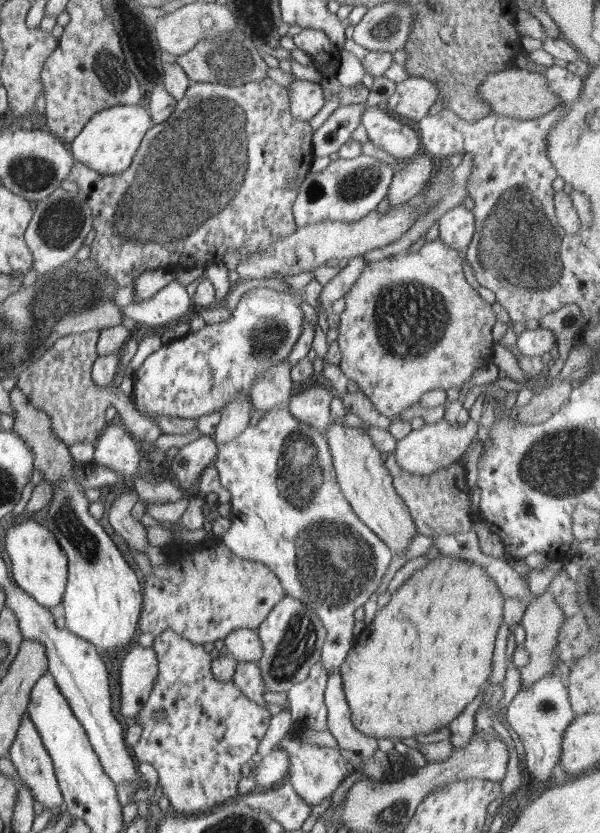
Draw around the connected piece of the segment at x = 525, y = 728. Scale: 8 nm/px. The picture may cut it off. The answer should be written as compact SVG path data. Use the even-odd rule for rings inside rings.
M560 673L545 676L527 689L519 690L508 706L507 721L516 732L525 748L526 769L536 782L544 782L550 778L552 768L559 763L562 754L562 740L564 733L577 711L571 705L569 690L562 682Z

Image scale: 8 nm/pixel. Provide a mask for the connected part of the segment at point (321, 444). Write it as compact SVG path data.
M275 406L272 410L262 414L262 417L255 425L247 426L247 429L233 438L226 444L217 445L217 458L212 462L218 468L220 482L224 488L228 489L231 494L231 524L220 538L226 548L229 548L238 558L245 560L254 560L268 566L270 570L279 578L285 594L289 594L292 598L303 602L306 607L310 607L317 611L322 624L327 632L325 643L323 644L320 663L325 666L329 672L339 670L341 664L348 656L349 650L353 645L352 628L354 628L354 611L357 608L362 608L368 602L368 599L380 585L381 578L386 574L390 559L392 556L391 550L386 546L386 543L374 534L368 526L366 526L358 516L354 513L348 499L343 495L340 485L337 481L337 476L333 467L332 455L329 449L329 444L325 435L313 426L308 426L294 418L288 407Z

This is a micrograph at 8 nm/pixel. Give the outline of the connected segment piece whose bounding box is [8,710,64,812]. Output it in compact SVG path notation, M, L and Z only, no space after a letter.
M28 710L24 711L24 715L20 719L14 743L12 743L8 754L8 758L18 771L18 776L26 783L26 787L30 787L33 798L42 802L46 812L54 810L54 808L61 808L62 810L64 807L63 795L54 774L52 760L41 742L38 730L34 727L30 715L28 715Z

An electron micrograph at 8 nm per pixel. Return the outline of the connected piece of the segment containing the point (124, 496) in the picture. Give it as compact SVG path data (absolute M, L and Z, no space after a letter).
M130 487L128 493L122 493L112 503L108 512L108 521L112 528L125 538L125 541L131 548L145 553L144 550L149 545L146 537L146 527L131 516L131 510L138 501L139 496L134 491L134 488Z

